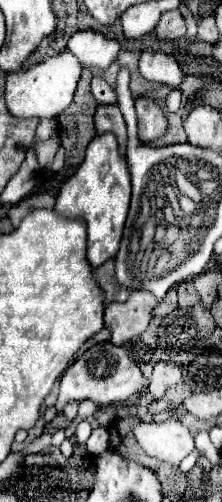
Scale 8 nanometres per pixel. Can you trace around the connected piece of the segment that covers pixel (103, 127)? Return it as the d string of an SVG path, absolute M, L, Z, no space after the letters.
M98 106L96 110L96 116L94 116L94 122L96 122L96 134L102 136L102 134L114 134L116 140L118 140L118 150L122 154L126 154L126 144L128 144L128 134L126 134L126 122L124 122L124 116L120 112L118 106Z

